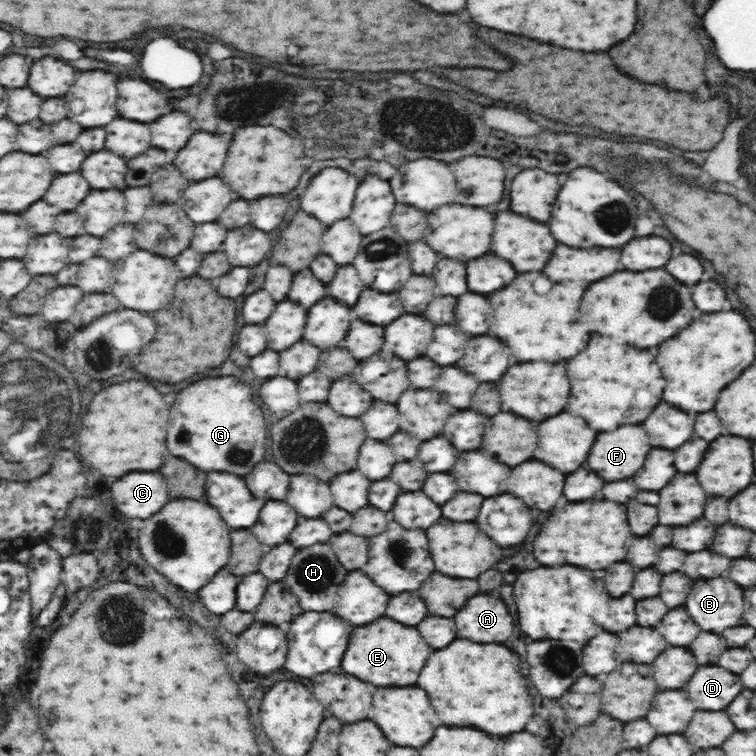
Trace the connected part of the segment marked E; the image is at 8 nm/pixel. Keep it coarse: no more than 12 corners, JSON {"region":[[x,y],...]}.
{"region":[[380,618],[352,632],[342,668],[376,686],[414,686],[430,646]]}

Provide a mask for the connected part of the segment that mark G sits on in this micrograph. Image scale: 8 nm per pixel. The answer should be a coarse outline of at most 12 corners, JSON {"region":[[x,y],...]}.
{"region":[[234,376],[180,390],[168,450],[248,474],[266,420]]}

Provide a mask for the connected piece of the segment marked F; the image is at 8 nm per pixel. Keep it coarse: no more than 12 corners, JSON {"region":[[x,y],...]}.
{"region":[[626,424],[596,438],[588,466],[608,482],[642,468],[644,428]]}

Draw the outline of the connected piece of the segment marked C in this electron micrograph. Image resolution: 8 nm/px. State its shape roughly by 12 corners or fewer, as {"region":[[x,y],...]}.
{"region":[[160,472],[112,486],[120,514],[146,520],[168,502]]}

